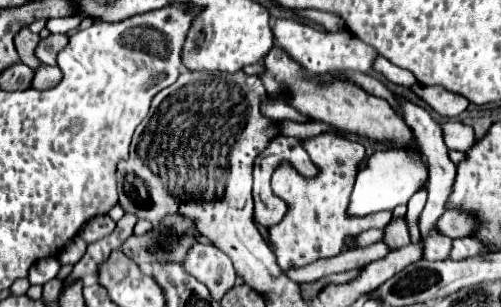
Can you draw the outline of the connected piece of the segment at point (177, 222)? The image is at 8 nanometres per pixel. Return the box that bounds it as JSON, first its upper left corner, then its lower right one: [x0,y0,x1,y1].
[122,215,198,265]

